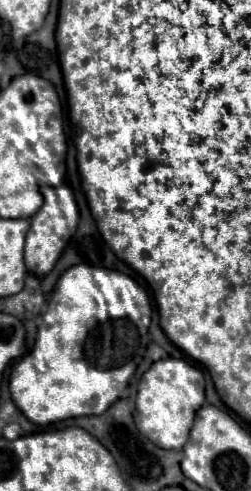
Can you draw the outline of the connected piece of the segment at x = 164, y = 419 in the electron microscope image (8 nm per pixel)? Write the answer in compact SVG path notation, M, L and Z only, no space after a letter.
M177 358L157 360L141 376L139 382L135 408L143 418L137 418L137 428L155 446L161 446L165 450L181 450L189 438L195 412L203 404L205 404L205 378L199 368Z

